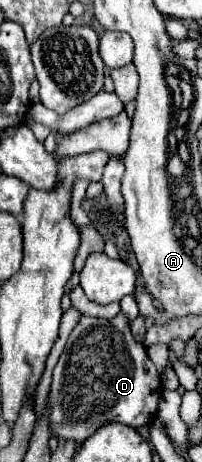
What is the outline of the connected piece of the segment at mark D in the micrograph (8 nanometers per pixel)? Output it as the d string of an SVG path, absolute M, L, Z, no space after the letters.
M119 313L113 319L83 315L69 335L67 345L53 371L49 393L49 399L53 403L51 431L61 441L73 439L77 443L83 443L101 425L95 421L97 417L101 417L103 425L117 421L129 427L141 427L149 421L145 401L153 401L155 415L155 405L161 399L161 391L163 381L153 361L149 359L147 349L133 339L125 313Z

